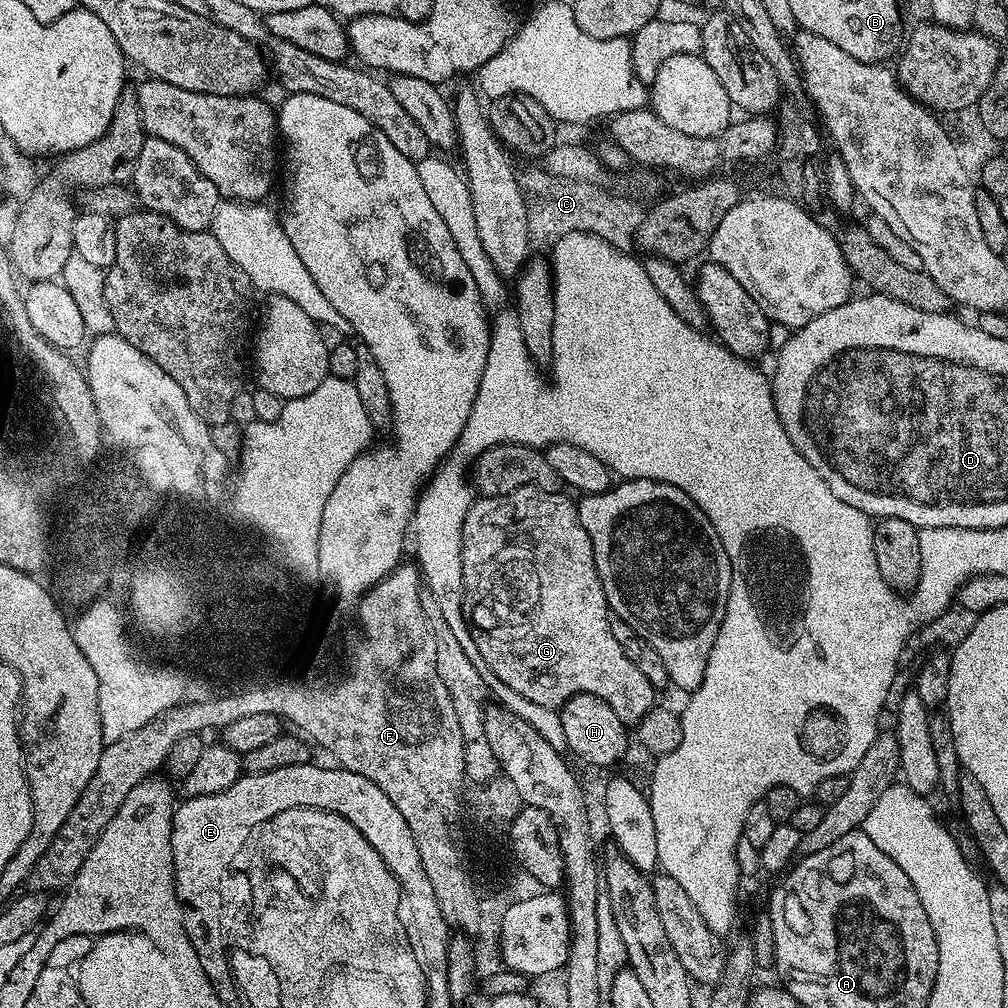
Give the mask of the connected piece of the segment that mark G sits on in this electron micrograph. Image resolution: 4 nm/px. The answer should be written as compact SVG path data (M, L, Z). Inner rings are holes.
M533 486L519 488L505 496L480 496L473 499L470 510L466 514L466 522L462 526L462 578L464 579L464 599L470 609L470 623L478 636L478 643L482 650L482 658L488 663L488 672L496 675L508 687L509 693L526 698L530 702L538 702L538 706L546 706L559 710L566 700L574 694L585 692L602 698L618 714L618 718L626 726L639 724L640 719L652 711L657 703L657 689L652 683L626 658L626 650L618 646L618 638L610 630L608 621L610 609L606 602L606 594L602 590L602 582L598 574L598 566L594 562L594 546L590 542L590 534L586 534L586 526L580 521L580 509L577 501L564 496L563 491L542 492Z

